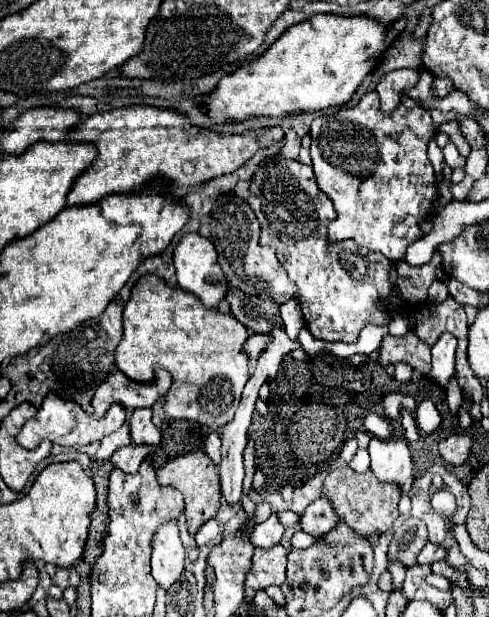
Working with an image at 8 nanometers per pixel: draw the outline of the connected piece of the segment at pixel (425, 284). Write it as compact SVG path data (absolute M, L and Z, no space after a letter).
M435 255L429 263L421 267L411 267L405 261L397 263L397 285L399 293L407 303L423 303L427 299L427 289L435 281L435 269L439 267L439 257Z

